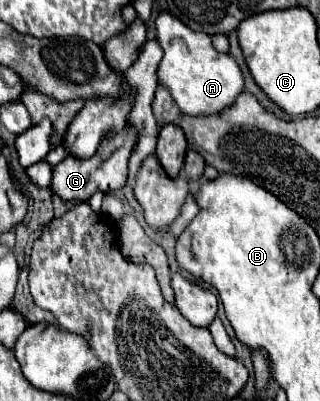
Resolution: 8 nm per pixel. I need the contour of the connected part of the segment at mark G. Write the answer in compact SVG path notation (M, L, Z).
M125 128L119 134L113 134L105 144L101 144L99 152L89 160L77 160L73 156L67 156L63 162L59 162L53 168L53 180L51 180L51 192L53 196L59 196L63 202L87 202L95 192L115 192L127 182L127 162L129 154L133 150L135 134Z

